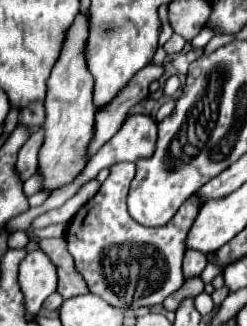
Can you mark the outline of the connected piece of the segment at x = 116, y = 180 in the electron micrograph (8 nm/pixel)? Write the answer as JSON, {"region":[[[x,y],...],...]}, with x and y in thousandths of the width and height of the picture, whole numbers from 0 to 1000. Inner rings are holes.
{"region":[[[490,497],[449,515],[409,583],[368,607],[271,693],[271,767],[304,798],[312,834],[352,865],[368,902],[409,908],[466,945],[571,945],[652,933],[741,865],[741,779],[757,718],[806,656],[806,607],[773,601],[676,693],[563,693],[514,650],[514,589],[547,546],[547,503]]]}

